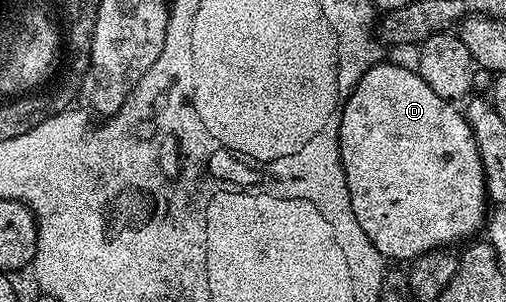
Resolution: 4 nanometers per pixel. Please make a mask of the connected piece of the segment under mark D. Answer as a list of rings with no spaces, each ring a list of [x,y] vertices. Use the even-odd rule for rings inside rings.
[[[376,62],[375,66],[368,69],[365,77],[357,81],[355,88],[351,90],[350,97],[345,101],[342,111],[339,112],[339,152],[343,158],[343,168],[347,178],[349,189],[349,201],[353,205],[353,213],[357,216],[357,225],[365,229],[365,237],[373,241],[373,245],[383,255],[384,260],[404,259],[410,261],[423,255],[427,251],[446,248],[448,245],[455,245],[458,239],[467,241],[472,238],[475,230],[482,228],[485,223],[485,216],[489,211],[489,200],[483,170],[481,169],[481,153],[477,153],[477,141],[467,124],[467,116],[462,110],[459,111],[454,102],[437,97],[429,85],[425,85],[423,78],[419,76],[418,70],[402,67],[399,63]]]

